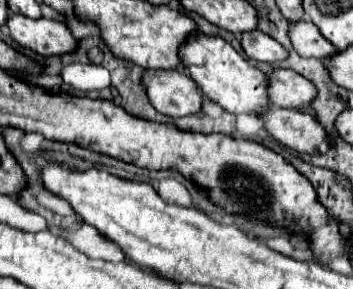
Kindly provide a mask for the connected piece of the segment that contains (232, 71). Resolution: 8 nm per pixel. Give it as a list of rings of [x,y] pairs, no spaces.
[[[192,35],[184,45],[180,47],[180,59],[184,63],[184,69],[192,75],[196,85],[200,85],[200,91],[224,107],[228,113],[240,115],[264,115],[264,109],[268,109],[268,77],[254,65],[250,65],[228,41],[222,37],[210,37],[210,35]]]

